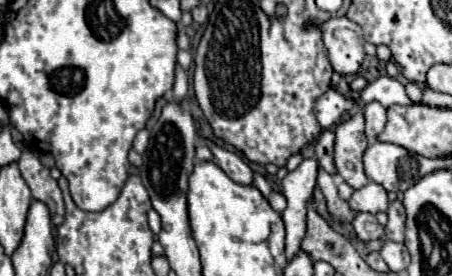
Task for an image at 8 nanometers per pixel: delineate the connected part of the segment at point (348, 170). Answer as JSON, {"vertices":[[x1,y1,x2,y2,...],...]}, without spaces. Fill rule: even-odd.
{"vertices":[[355,113,351,115,347,121,339,123,335,129,335,167,337,173,353,187,353,189,361,189,369,183,365,171,363,171,363,163,361,157,367,149,367,137,363,133,363,113]]}

